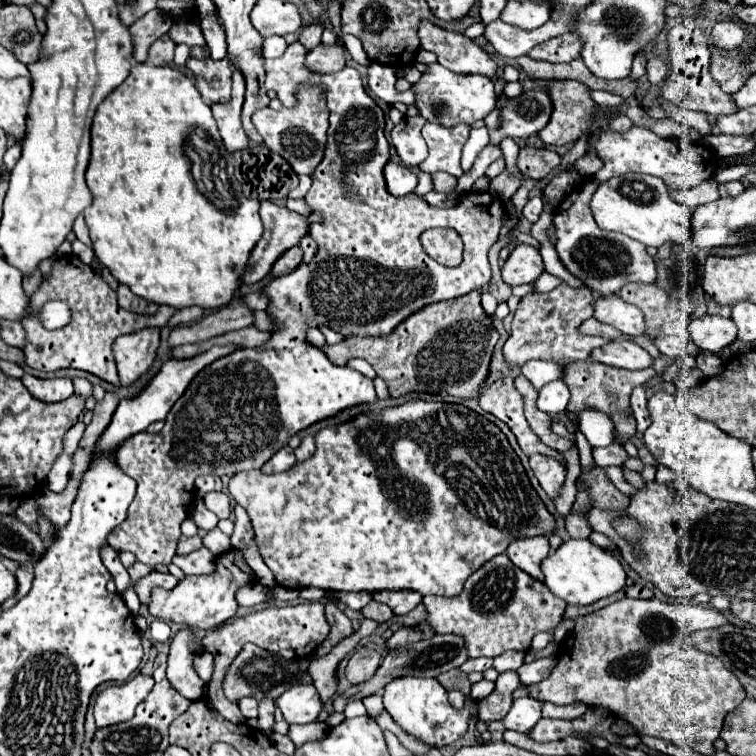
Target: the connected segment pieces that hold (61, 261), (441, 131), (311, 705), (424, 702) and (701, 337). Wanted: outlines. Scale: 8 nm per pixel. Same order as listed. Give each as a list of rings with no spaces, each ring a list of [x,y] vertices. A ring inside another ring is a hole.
[[[65,255],[55,261],[49,279],[41,283],[39,291],[31,297],[29,303],[31,303],[29,305],[31,315],[25,315],[21,319],[23,329],[27,333],[27,343],[23,347],[23,353],[25,353],[25,363],[29,367],[41,371],[75,367],[93,373],[113,385],[119,385],[115,359],[111,355],[111,343],[115,341],[115,337],[131,331],[139,331],[143,327],[165,327],[167,321],[177,313],[175,307],[161,305],[157,315],[139,315],[139,313],[133,315],[131,311],[119,307],[115,291],[101,277],[97,277],[89,265],[85,265],[75,255]],[[47,301],[65,301],[69,305],[71,309],[69,325],[57,331],[49,331],[43,327],[43,323],[39,321],[39,309]]]
[[[425,123],[423,137],[429,145],[429,155],[419,167],[427,173],[445,171],[455,177],[463,175],[461,169],[461,149],[469,137],[469,125],[441,127],[437,123]]]
[[[293,685],[279,699],[277,705],[287,723],[311,723],[319,717],[323,703],[315,685]]]
[[[395,677],[391,683],[385,685],[383,703],[389,715],[401,725],[403,731],[411,733],[419,741],[441,747],[457,741],[465,735],[469,717],[477,713],[477,703],[467,705],[463,711],[455,711],[447,701],[447,691],[437,679],[429,677]]]
[[[703,315],[689,323],[689,333],[699,349],[719,353],[725,345],[735,341],[737,327],[731,319],[719,315]]]

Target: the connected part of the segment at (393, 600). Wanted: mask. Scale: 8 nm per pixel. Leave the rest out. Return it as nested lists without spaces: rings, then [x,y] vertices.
[[[381,591],[381,593],[373,593],[373,599],[389,605],[393,609],[393,613],[407,615],[415,605],[421,603],[423,597],[413,591]]]

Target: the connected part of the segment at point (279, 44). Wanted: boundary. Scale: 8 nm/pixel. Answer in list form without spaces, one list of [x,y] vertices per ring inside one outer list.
[[[267,37],[265,43],[263,43],[263,55],[267,59],[275,59],[275,57],[281,57],[287,49],[287,41],[283,37]]]

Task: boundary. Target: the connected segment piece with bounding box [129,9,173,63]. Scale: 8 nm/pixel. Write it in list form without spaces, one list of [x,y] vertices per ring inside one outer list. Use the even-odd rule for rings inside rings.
[[[153,9],[147,15],[143,15],[141,19],[137,19],[129,31],[133,37],[133,59],[135,61],[147,61],[147,49],[149,45],[159,39],[161,35],[165,35],[173,25],[173,19],[169,13],[161,11],[161,9]]]

